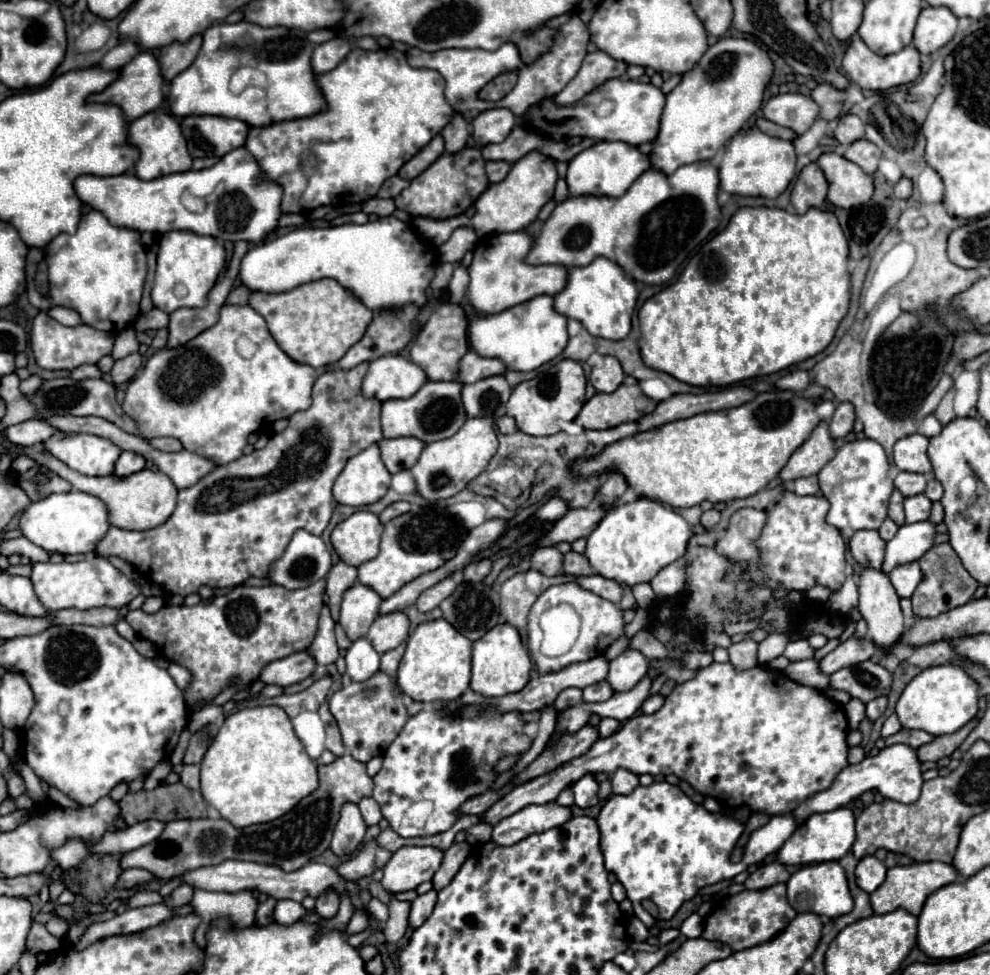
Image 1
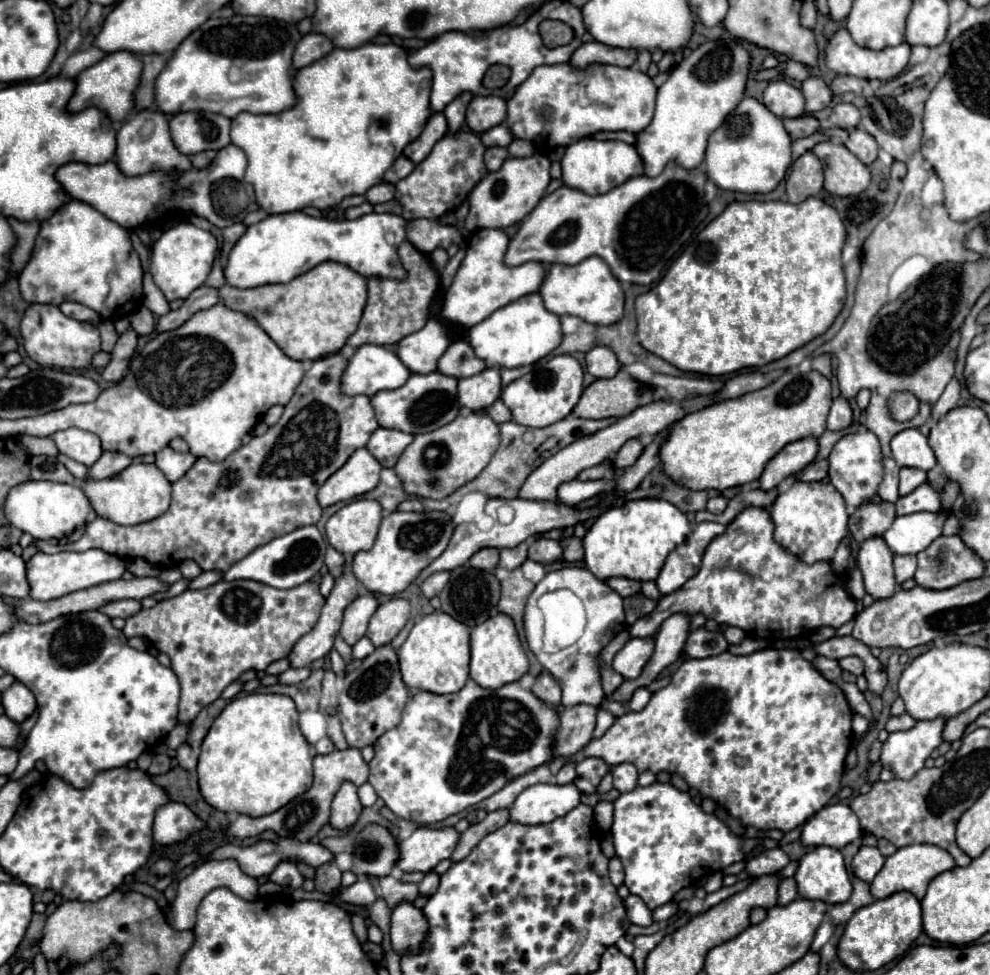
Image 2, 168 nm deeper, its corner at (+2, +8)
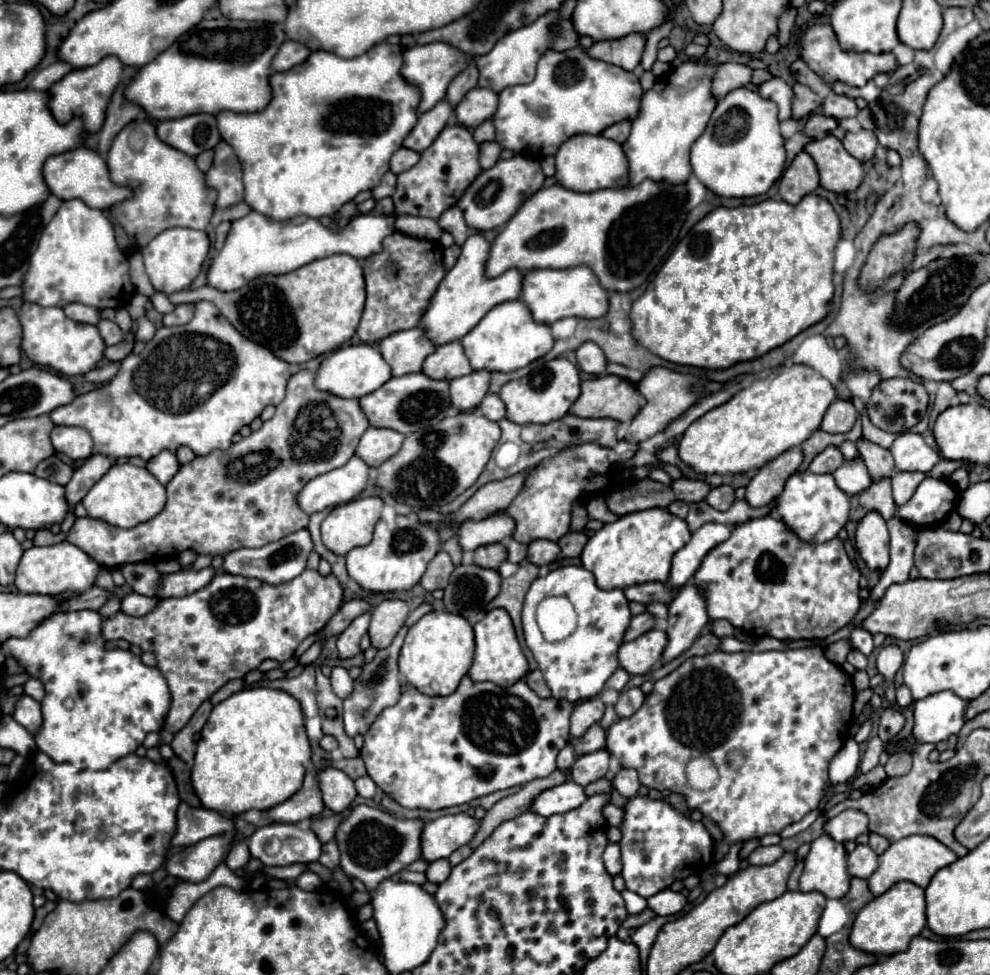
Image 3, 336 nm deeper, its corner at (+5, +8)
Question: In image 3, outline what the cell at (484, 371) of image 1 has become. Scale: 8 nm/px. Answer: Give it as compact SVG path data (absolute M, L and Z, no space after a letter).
M451 341L445 345L439 345L435 353L431 353L423 363L423 373L433 379L455 379L469 375L473 369L469 365L469 359L463 351L461 341Z

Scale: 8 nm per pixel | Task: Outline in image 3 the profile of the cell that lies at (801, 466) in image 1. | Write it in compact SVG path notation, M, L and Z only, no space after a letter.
M789 449L775 457L773 461L765 463L751 483L747 485L747 495L745 499L753 507L767 505L769 501L777 499L785 487L785 481L799 469L803 461L803 451L801 449Z

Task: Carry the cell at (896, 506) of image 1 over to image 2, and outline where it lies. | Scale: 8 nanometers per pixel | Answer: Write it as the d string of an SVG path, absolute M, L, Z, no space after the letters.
M884 457L882 459L884 465L884 475L882 475L882 483L878 485L878 495L882 497L882 501L890 501L896 503L898 501L898 473L900 467L896 465L896 461L892 457Z

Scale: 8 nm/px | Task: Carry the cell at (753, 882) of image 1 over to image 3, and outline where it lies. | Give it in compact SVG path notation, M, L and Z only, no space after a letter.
M771 845L771 847L757 847L751 855L749 855L749 865L771 865L777 859L783 857L783 849L781 845Z

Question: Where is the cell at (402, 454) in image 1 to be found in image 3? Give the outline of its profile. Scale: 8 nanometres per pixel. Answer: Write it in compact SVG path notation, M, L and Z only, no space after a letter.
M369 427L363 433L355 453L369 467L379 467L389 457L393 457L393 453L397 453L397 449L401 449L403 439L405 439L405 435L397 433L393 429L375 429L375 427Z

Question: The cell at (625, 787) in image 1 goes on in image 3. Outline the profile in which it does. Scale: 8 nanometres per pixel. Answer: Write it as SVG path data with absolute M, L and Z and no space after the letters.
M621 769L615 777L613 777L613 789L619 791L623 797L633 797L639 791L639 777L635 769Z

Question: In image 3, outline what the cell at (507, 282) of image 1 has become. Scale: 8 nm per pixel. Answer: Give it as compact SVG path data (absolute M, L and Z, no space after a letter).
M479 233L471 235L465 241L455 267L439 283L437 293L433 295L429 307L425 309L425 315L423 315L425 335L435 345L459 341L465 333L469 333L487 315L489 309L493 309L499 303L519 299L523 273L517 269L509 269L499 277L487 277L485 263L489 259L489 251L491 251L491 243L483 235L479 235Z

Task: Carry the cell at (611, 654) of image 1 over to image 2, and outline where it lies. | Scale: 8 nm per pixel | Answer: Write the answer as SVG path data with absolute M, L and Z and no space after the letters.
M748 507L726 527L724 535L716 537L706 547L700 571L692 579L688 579L682 585L682 589L678 589L670 595L664 595L650 615L638 619L630 627L630 635L632 637L650 637L660 629L662 621L674 613L690 613L690 615L702 613L720 625L740 627L742 631L758 637L758 639L766 639L766 641L808 637L812 631L826 627L826 625L838 629L854 617L856 601L848 593L846 581L848 581L846 575L836 575L836 581L834 581L834 571L832 571L830 561L818 561L814 565L808 565L808 563L800 561L796 555L792 555L790 551L786 551L784 547L780 547L774 541L774 521L772 521L770 513L766 509Z

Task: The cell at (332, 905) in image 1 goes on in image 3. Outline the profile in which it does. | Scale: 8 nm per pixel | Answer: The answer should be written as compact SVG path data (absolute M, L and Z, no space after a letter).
M335 841L323 845L323 853L321 853L321 857L319 857L319 863L325 865L327 869L331 869L331 871L335 871L335 869L339 867L339 863L341 863L341 853L339 853Z

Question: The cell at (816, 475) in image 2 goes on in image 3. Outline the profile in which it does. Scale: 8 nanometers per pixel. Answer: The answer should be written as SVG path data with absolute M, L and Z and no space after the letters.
M827 447L823 453L819 453L811 465L809 471L811 473L833 473L837 467L843 465L843 455L837 447Z

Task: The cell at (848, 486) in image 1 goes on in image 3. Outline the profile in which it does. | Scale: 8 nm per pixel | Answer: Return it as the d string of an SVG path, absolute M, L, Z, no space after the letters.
M843 441L843 443L839 445L839 449L841 449L845 461L851 461L851 459L857 459L857 457L859 457L857 443L853 443L853 441Z

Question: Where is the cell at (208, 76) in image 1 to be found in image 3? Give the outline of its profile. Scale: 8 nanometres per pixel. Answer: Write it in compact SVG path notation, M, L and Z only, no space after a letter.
M203 19L189 33L181 35L169 49L159 53L149 65L133 77L125 89L125 97L133 103L139 103L151 119L163 121L173 117L185 117L193 113L217 115L221 111L235 113L255 113L269 105L273 91L269 89L271 61L277 55L277 49L283 45L285 33L279 25L269 23L247 23L233 19Z

